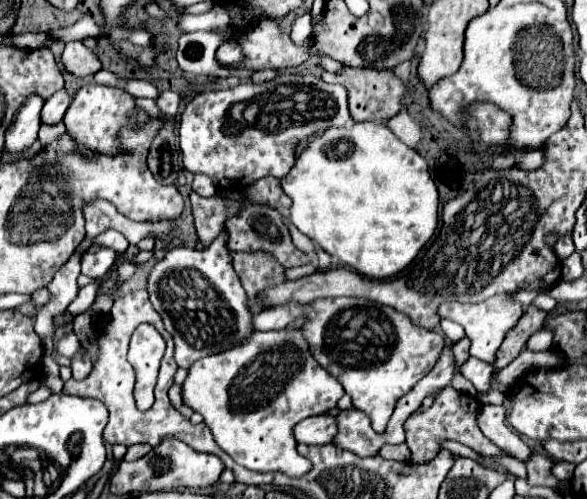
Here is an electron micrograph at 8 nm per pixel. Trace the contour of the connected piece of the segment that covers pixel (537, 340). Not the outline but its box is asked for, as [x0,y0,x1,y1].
[528,328,554,350]

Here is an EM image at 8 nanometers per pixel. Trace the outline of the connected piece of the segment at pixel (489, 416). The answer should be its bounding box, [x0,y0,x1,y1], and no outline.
[478,406,530,462]

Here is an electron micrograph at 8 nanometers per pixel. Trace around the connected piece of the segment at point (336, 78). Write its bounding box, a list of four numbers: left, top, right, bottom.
[322,66,406,122]

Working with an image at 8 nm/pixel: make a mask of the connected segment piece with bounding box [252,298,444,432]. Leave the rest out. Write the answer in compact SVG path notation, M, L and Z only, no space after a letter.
M328 298L310 302L310 306L278 306L254 314L252 324L254 330L284 330L286 326L290 326L292 320L298 318L306 320L302 324L302 334L310 346L310 354L344 386L344 392L352 398L354 408L360 408L370 416L376 432L384 432L396 402L432 370L444 348L444 338L436 330L422 330L414 326L408 316L396 312L394 308L364 298Z

